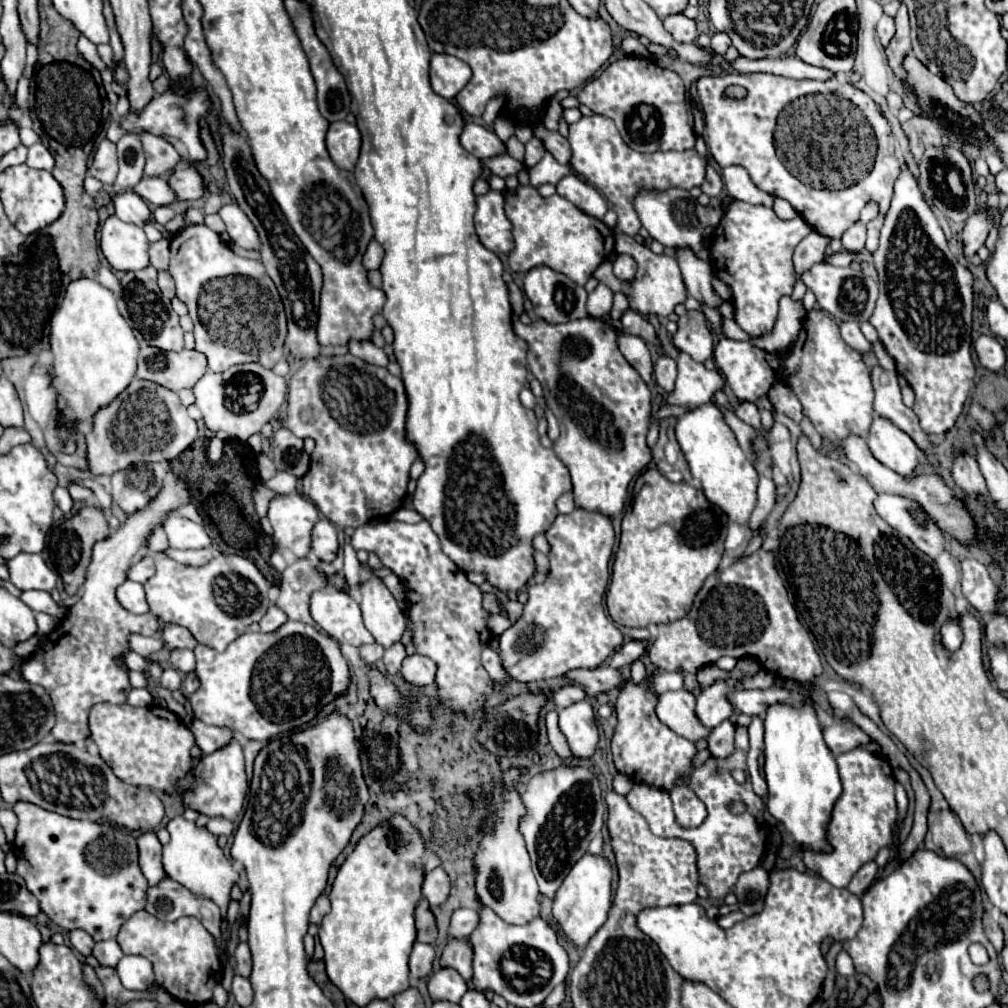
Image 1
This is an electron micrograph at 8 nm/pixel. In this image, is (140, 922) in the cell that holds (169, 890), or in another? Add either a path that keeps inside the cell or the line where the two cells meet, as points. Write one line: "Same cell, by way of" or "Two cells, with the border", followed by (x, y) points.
Two cells, with the border (145, 909), (152, 916), (170, 922), (183, 919), (184, 916), (195, 916), (204, 925), (204, 928), (214, 936), (219, 955)

